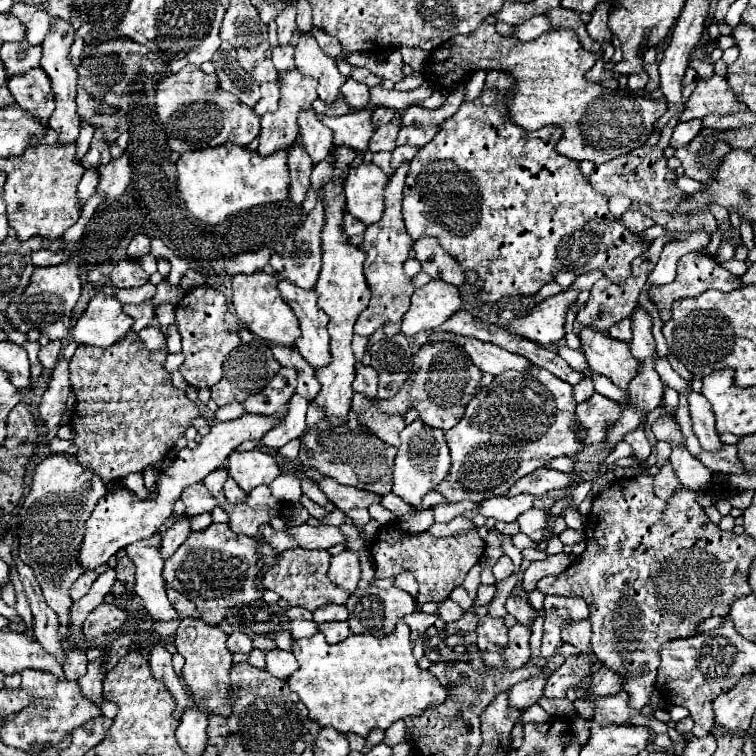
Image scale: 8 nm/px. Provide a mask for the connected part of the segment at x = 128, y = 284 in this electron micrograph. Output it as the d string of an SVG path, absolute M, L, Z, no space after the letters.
M123 260L113 268L111 282L117 288L137 288L149 282L149 274L145 274L137 260Z

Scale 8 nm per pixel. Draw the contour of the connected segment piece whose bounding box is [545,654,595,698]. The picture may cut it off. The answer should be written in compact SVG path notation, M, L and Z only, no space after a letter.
M585 654L569 656L565 660L565 664L545 684L545 696L547 698L565 698L569 688L579 686L579 682L591 674L593 664L595 664L595 660L589 660L589 656L585 656Z

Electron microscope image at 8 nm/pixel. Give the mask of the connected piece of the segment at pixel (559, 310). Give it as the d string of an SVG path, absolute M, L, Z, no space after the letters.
M567 290L559 292L545 302L533 306L533 312L521 318L513 318L509 332L515 332L523 338L529 338L541 346L555 344L565 338L567 312L575 306L579 292Z

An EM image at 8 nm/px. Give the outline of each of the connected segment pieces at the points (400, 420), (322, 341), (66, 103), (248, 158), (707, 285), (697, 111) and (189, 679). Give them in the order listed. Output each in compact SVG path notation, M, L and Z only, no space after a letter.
M359 392L353 394L353 406L351 408L357 412L361 424L365 424L377 438L381 438L389 446L399 444L399 432L407 426L403 416L381 412L373 404L373 398L365 398L365 394L359 394Z
M281 280L279 290L301 322L301 338L295 340L295 348L299 350L299 354L309 362L313 370L329 364L331 356L327 316L317 306L317 292L297 288L287 280Z
M59 18L55 22L55 26L47 32L45 40L41 42L41 48L43 48L43 54L41 54L41 68L45 70L45 74L49 76L51 80L51 90L53 90L53 96L55 96L55 110L49 118L49 128L57 130L59 132L59 140L63 144L67 142L73 142L77 136L79 136L79 122L81 118L77 116L77 104L75 104L75 94L77 94L77 70L71 62L71 44L73 44L73 38L75 38L75 30L73 26Z
M223 144L217 148L185 152L177 162L179 196L187 210L205 224L219 224L227 216L269 202L281 202L289 196L287 152L277 150L263 158L255 150L239 144Z
M685 254L679 258L677 262L677 276L671 284L665 284L665 286L655 286L649 294L651 302L657 306L659 310L659 316L663 322L667 322L671 318L671 306L673 302L681 300L681 298L695 298L699 294L703 294L705 290L719 290L719 292L733 292L741 288L741 280L739 276L733 276L731 272L727 272L723 266L719 266L711 256L703 256L703 254Z
M711 76L697 82L697 88L687 100L687 106L681 112L679 120L687 122L693 118L703 118L707 114L733 114L741 110L747 108L733 96L733 92L729 92L727 80L721 76Z
M183 618L177 634L175 634L175 646L177 652L185 658L183 666L183 678L187 686L193 692L193 702L197 706L207 706L207 712L229 716L233 698L229 696L231 684L229 684L229 670L231 670L231 658L233 654L225 646L227 634L219 626L205 624L201 618Z

